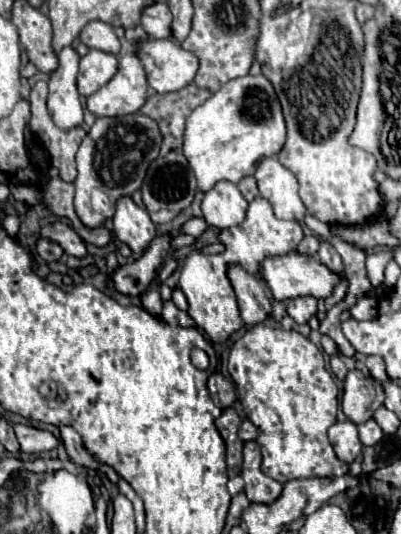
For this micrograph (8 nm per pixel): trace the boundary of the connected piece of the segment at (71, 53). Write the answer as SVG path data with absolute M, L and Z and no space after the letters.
M64 47L58 53L58 69L50 73L50 93L48 93L48 111L52 121L60 129L72 129L82 123L84 111L80 105L80 95L76 91L80 55L74 47Z

